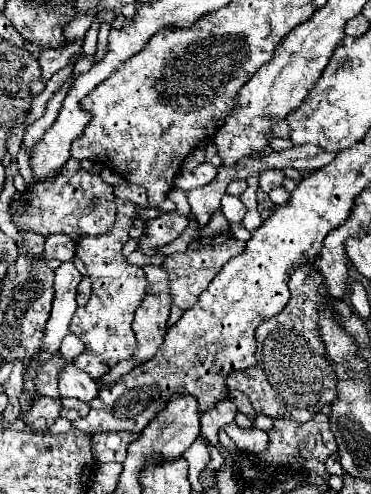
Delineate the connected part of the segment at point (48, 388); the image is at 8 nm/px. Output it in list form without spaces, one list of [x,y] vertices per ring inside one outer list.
[[[55,354],[55,358],[51,362],[47,362],[47,366],[43,366],[43,370],[39,370],[39,382],[35,382],[39,396],[51,396],[51,398],[59,396],[57,374],[63,364],[67,364],[67,360],[63,360],[59,354]]]

